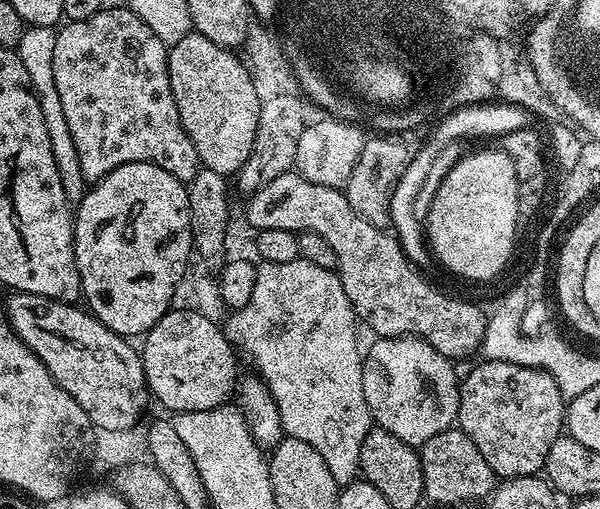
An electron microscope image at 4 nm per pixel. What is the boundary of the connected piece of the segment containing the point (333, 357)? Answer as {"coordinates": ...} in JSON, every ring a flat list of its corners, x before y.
{"coordinates":[[301,258,279,264,259,263,256,287,248,306,237,309,231,316,234,317,224,324,226,337,241,351,243,348,258,367,255,368,257,375,268,386,280,410,283,433,301,438,308,442,308,446,316,446,316,450,329,454,332,457,330,469,338,485,345,486,359,479,360,446,364,446,372,421,368,402,364,402,364,356,360,348,358,352,359,325,337,271,329,272,324,266,316,266]]}

